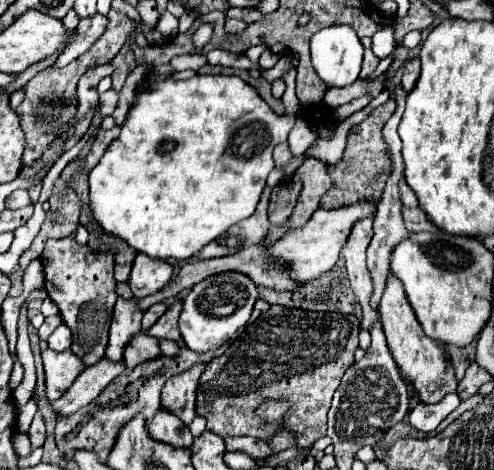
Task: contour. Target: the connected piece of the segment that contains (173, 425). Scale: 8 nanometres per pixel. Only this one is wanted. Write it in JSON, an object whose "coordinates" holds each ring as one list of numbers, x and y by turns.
{"coordinates":[[162,410,156,412,152,424,148,424,148,434,150,438,170,444,174,448,190,448,192,446,192,434,174,414,162,414]]}

